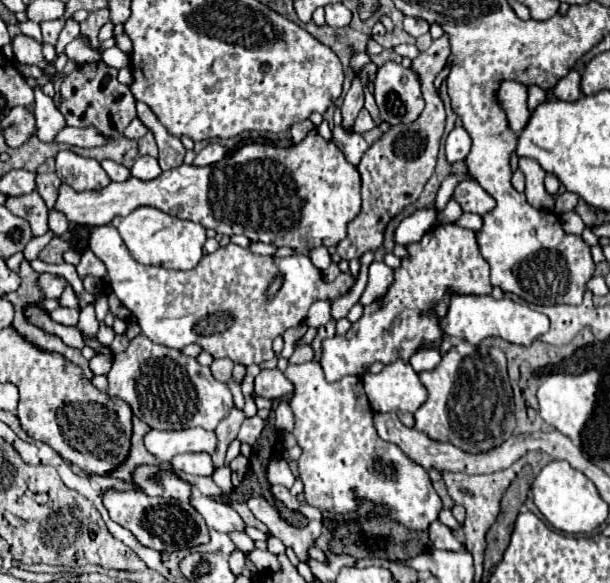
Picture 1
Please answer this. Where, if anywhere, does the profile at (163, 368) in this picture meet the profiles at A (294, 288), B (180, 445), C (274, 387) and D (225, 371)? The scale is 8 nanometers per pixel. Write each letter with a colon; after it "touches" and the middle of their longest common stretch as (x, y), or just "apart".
A: touches (159, 343)
B: touches (183, 428)
C: apart
D: touches (214, 377)

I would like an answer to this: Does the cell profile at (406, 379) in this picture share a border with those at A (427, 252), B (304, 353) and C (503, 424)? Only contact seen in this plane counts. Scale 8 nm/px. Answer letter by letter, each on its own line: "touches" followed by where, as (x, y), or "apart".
A: touches (396, 359)
B: apart
C: touches (424, 401)

